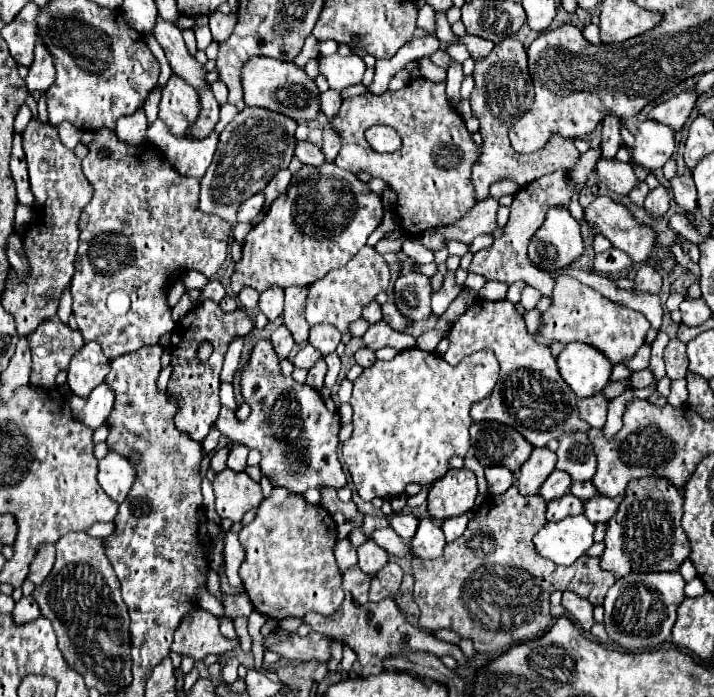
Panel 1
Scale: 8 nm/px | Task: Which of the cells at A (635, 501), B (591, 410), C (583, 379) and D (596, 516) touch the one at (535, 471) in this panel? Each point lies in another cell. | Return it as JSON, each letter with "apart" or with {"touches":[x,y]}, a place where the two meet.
{"A":"apart","B":"apart","C":"apart","D":"apart"}

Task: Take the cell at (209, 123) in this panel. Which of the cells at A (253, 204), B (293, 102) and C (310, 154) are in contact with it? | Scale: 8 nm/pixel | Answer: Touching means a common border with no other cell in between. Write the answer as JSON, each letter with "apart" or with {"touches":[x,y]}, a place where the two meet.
{"A":"apart","B":"apart","C":"apart"}

